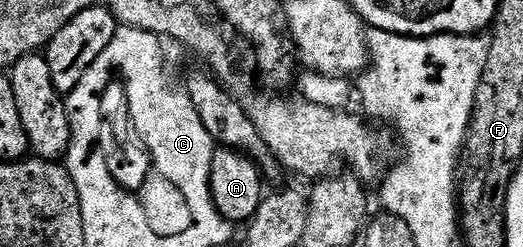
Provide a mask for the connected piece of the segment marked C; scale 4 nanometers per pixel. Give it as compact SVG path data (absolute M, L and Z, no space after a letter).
M121 25L110 43L114 48L106 47L102 55L114 56L114 60L118 60L118 68L126 72L130 84L130 108L138 120L140 138L148 142L152 155L158 164L162 164L162 172L166 172L166 176L170 176L190 196L194 212L198 212L198 216L202 216L202 212L210 212L210 208L215 208L210 174L216 145L208 130L204 130L192 100L181 87L172 86L166 75L163 41L152 32Z

